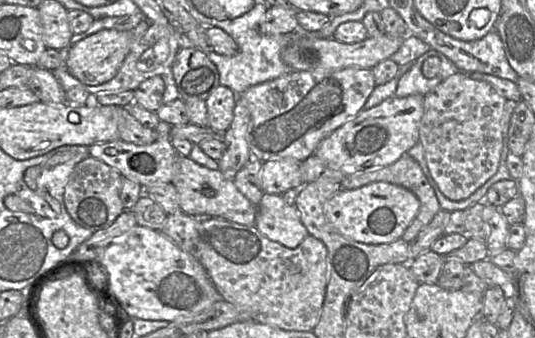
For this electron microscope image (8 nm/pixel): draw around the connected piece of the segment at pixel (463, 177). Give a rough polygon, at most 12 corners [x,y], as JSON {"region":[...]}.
{"region":[[464,71],[424,96],[419,142],[447,198],[497,172],[506,101]]}

